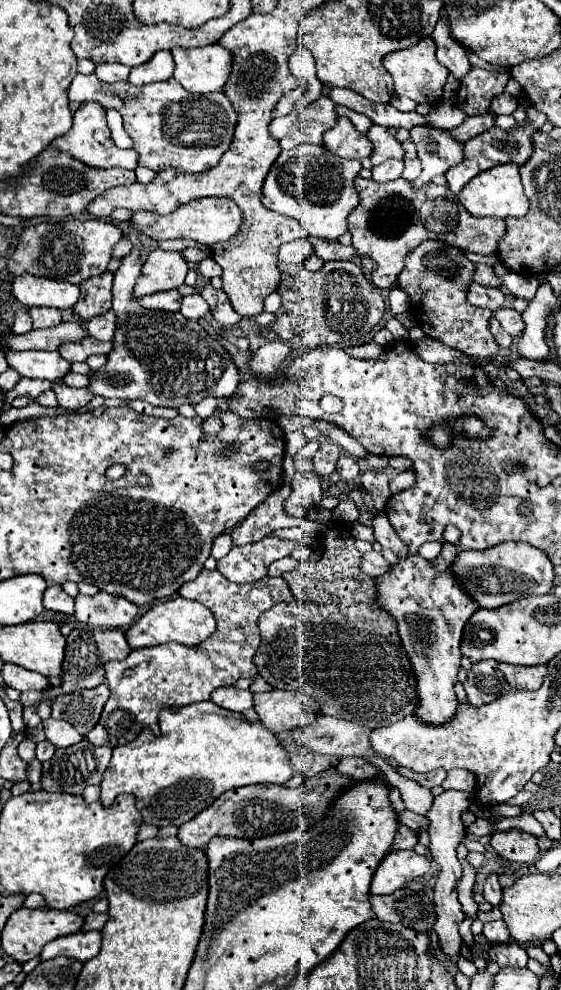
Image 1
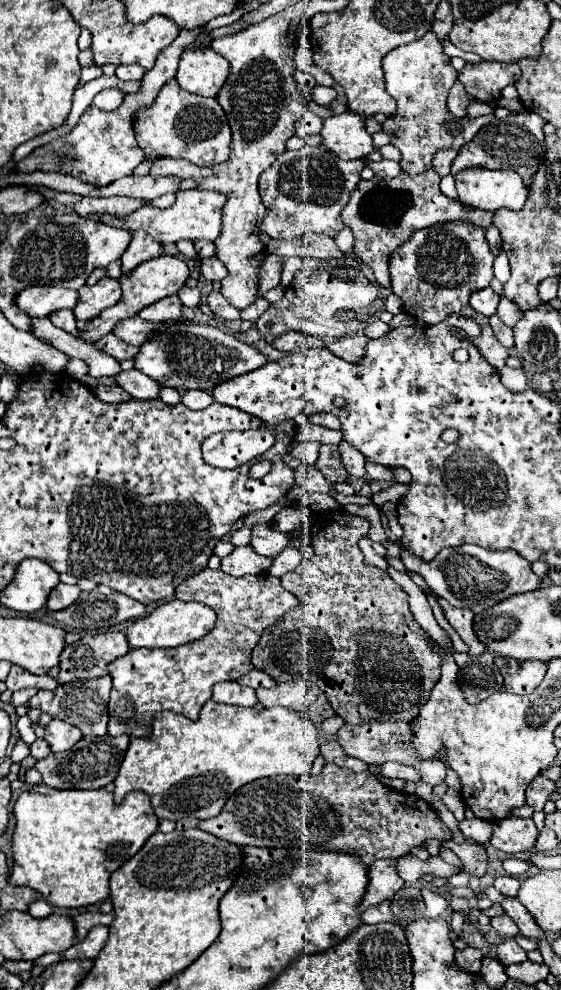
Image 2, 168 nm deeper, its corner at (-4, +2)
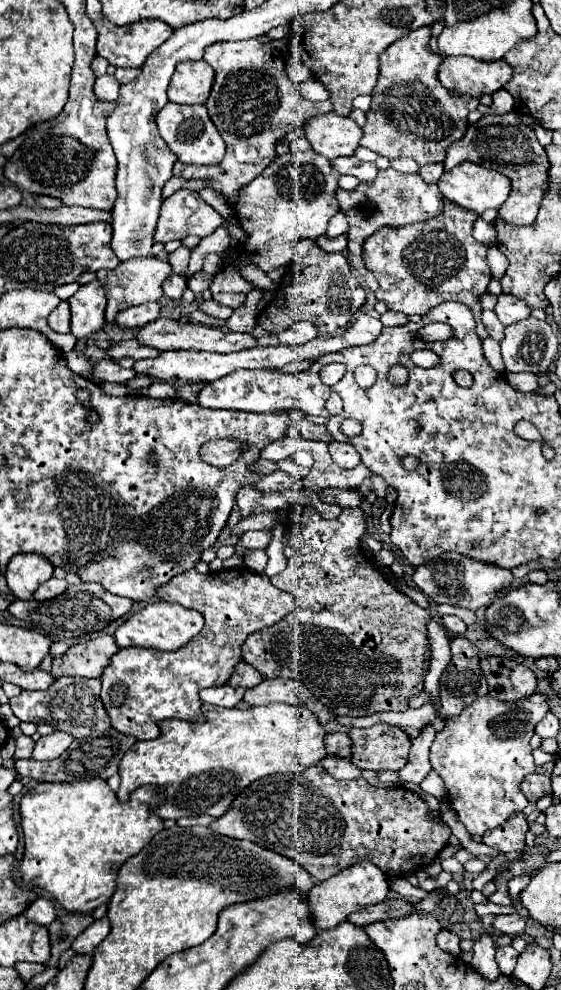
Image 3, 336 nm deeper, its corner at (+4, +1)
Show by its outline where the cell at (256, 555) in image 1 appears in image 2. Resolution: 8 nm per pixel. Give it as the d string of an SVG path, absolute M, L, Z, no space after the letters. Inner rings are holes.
M244 545L244 547L234 547L234 551L222 559L222 571L234 577L258 575L266 573L272 561L274 557L260 557L260 553L252 549L252 545Z

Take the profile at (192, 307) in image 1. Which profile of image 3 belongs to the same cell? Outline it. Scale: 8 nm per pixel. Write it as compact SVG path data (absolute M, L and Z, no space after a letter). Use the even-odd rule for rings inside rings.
M170 274L170 276L166 278L166 282L164 282L162 288L164 288L164 294L166 294L166 296L178 300L178 298L182 298L182 292L184 292L184 288L186 288L186 280L184 280L180 274Z

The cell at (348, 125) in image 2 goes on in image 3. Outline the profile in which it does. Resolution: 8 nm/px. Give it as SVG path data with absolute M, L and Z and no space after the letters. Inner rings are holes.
M334 112L310 118L304 124L304 130L314 152L326 156L328 160L352 156L362 138L362 130L354 120L340 118Z

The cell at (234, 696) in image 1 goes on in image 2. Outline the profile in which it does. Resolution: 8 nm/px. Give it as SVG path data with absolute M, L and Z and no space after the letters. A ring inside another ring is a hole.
M228 681L228 683L216 683L212 689L212 699L218 703L228 703L228 705L242 705L242 707L254 707L258 703L256 691L250 687L240 685L238 681Z

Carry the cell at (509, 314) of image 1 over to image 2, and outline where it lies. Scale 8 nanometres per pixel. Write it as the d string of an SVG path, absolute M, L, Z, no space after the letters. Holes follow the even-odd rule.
M502 297L502 299L500 299L500 305L498 305L496 315L498 315L498 317L500 317L508 327L514 327L514 325L520 321L522 311L518 309L518 305L516 305L516 303L512 303L510 299Z

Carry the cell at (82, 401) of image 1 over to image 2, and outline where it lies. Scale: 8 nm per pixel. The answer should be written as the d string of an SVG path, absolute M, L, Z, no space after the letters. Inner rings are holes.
M96 385L92 393L104 403L122 403L132 399L130 393L126 393L122 387L116 387L116 385Z

